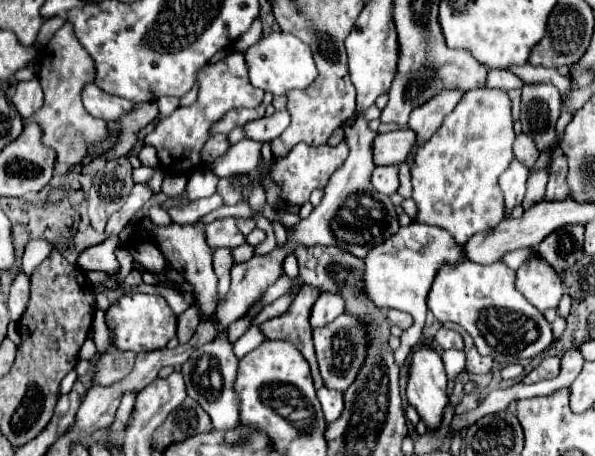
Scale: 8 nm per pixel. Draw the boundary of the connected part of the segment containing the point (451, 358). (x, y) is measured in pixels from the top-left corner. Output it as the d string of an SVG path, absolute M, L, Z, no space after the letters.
M445 350L443 352L443 362L445 362L445 370L447 370L447 380L449 380L447 396L450 398L453 394L453 386L455 386L457 376L465 368L465 352L463 350Z

